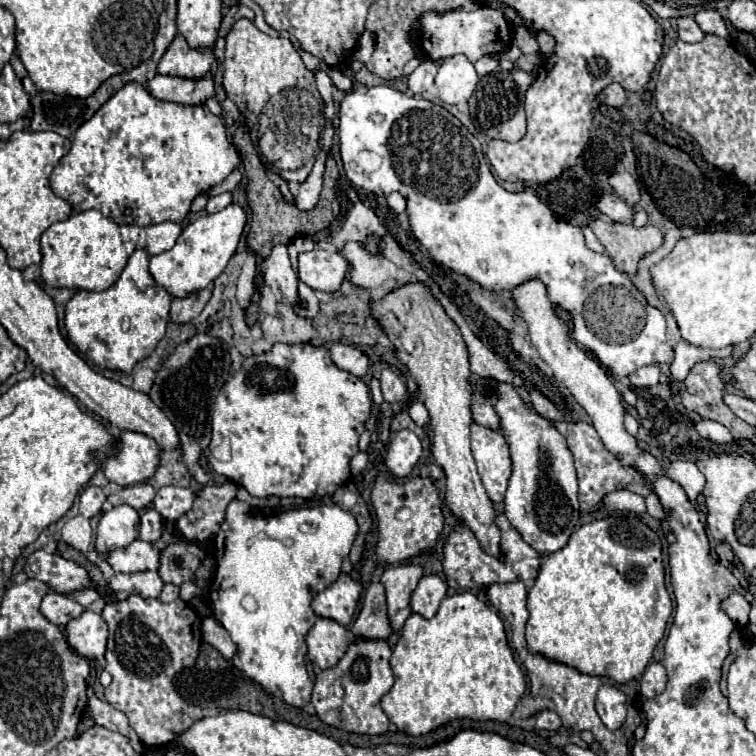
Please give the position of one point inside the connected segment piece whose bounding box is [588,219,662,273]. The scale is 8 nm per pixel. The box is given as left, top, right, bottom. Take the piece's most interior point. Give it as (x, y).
(625, 244)

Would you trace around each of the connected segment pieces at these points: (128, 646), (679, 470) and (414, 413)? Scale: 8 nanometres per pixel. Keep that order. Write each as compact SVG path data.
M130 595L122 601L106 605L102 617L108 623L110 633L106 649L106 671L112 675L112 683L104 691L106 701L128 717L130 727L138 733L144 745L160 747L174 741L180 733L184 733L192 725L192 719L188 715L188 703L176 693L172 679L176 671L192 667L196 663L202 639L200 617L182 599L162 603L160 599L144 599L140 595Z
M674 461L670 463L668 469L664 469L664 475L674 483L678 483L686 491L686 497L690 501L696 501L696 497L702 493L706 483L704 475L698 471L698 467L692 461Z
M413 401L412 404L410 404L408 413L410 413L410 417L412 417L412 421L414 421L416 425L420 425L420 427L428 425L428 409L424 407L422 401Z

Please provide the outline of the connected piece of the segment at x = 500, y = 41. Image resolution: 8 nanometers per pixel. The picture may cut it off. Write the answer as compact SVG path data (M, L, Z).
M480 7L476 11L464 11L464 9L452 9L446 13L434 13L428 11L421 15L421 42L424 52L432 61L440 61L446 57L452 57L456 53L466 55L472 63L476 63L480 57L490 53L500 53L510 45L510 25L504 19L502 11L496 11L492 7Z

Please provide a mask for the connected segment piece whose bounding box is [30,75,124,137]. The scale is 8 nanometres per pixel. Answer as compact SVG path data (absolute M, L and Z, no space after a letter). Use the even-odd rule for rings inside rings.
M110 77L108 81L102 83L102 87L86 97L86 99L74 99L74 97L62 97L62 95L54 95L48 91L40 91L34 97L30 97L30 109L32 109L32 117L30 117L30 129L32 131L54 131L62 137L72 137L76 133L76 129L86 123L98 109L100 105L104 105L120 87L124 85L124 77Z

